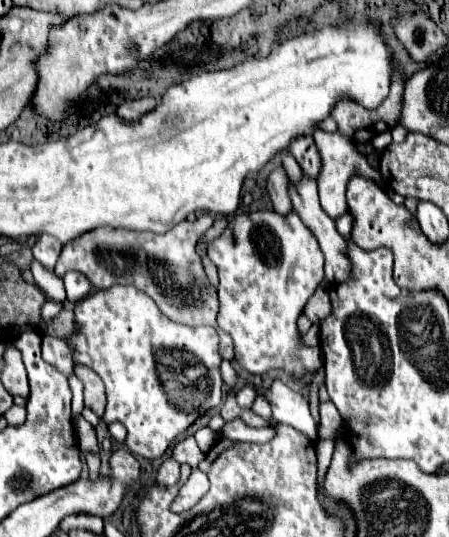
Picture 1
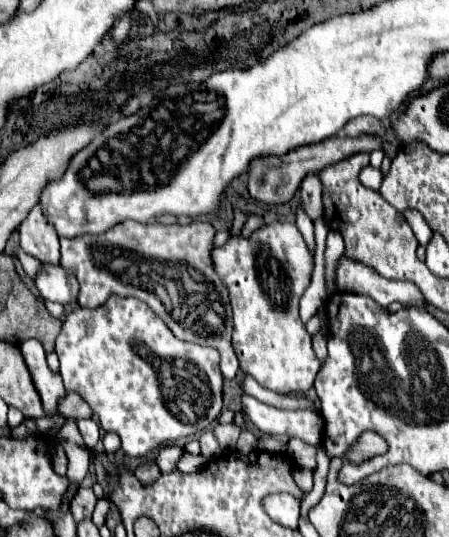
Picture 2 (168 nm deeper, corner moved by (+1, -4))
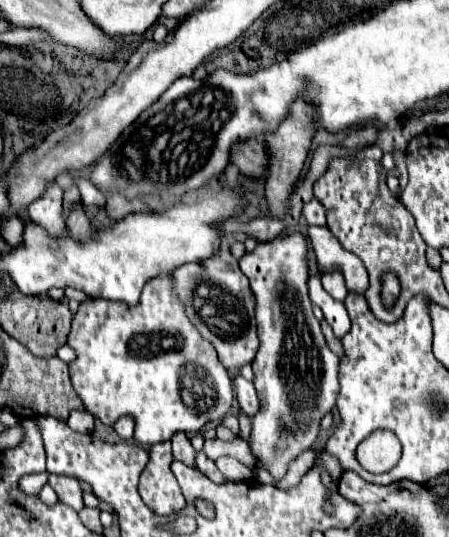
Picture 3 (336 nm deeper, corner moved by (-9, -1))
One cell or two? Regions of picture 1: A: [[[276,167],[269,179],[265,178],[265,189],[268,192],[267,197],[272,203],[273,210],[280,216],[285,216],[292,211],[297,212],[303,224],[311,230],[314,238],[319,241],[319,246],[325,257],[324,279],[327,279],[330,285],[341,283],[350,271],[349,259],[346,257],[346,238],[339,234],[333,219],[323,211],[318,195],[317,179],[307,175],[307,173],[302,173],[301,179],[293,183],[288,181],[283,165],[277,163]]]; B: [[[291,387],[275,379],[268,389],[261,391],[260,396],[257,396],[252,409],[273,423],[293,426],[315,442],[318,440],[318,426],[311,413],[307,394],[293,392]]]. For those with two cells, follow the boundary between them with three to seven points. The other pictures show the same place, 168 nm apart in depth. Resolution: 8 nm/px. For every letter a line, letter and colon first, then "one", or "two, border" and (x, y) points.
A: two, border (288, 181), (287, 193), (292, 210)
B: two, border (263, 391), (270, 401), (272, 419)

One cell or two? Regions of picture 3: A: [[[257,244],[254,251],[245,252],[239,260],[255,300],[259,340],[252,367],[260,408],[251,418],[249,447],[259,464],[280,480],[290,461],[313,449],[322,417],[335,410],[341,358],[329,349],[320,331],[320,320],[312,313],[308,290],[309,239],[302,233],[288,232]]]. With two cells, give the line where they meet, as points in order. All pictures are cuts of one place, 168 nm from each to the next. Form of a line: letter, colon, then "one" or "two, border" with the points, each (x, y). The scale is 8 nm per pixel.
A: one

